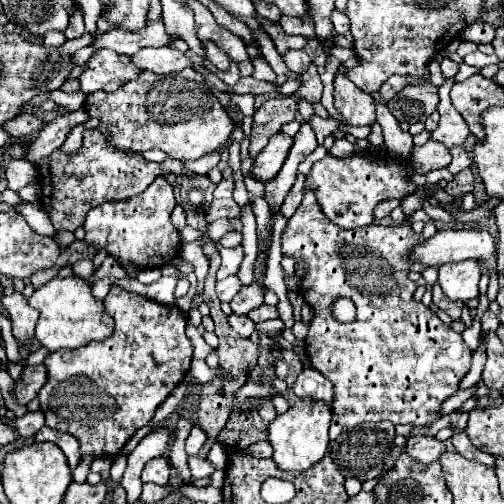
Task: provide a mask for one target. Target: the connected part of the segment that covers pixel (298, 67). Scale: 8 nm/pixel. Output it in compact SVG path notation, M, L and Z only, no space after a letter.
M294 49L286 51L286 53L282 55L282 59L284 59L284 63L288 65L288 69L292 69L292 71L296 71L296 73L302 73L302 71L308 67L308 63L310 63L310 57L308 57L306 51L294 51Z

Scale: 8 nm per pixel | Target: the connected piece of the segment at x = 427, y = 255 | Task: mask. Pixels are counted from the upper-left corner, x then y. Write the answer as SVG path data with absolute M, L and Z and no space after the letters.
M446 229L438 231L432 239L424 241L424 245L418 245L412 251L412 261L424 263L424 265L444 265L450 261L462 261L462 259L476 259L482 261L488 267L490 283L488 283L488 299L494 301L498 295L498 275L496 275L496 239L486 229Z

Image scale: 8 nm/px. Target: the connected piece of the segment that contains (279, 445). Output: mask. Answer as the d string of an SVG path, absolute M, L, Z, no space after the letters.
M310 397L292 405L284 415L278 415L268 427L268 441L274 447L272 459L280 469L306 471L318 463L328 449L328 427L332 419L332 407L328 401L312 401Z

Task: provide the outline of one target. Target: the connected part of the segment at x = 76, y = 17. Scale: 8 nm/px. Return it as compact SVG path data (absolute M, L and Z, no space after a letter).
M78 9L76 13L72 13L72 17L70 17L70 25L68 25L68 29L64 31L64 35L68 37L68 39L78 39L78 37L82 37L86 33L83 13Z

